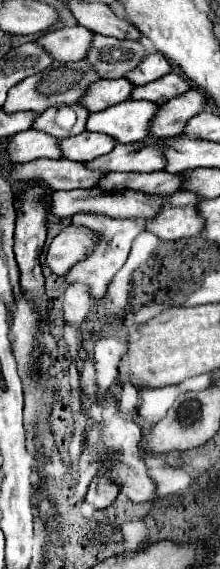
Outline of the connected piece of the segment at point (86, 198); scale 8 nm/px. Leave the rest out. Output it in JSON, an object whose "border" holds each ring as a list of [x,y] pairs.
{"border":[[[73,189],[73,191],[53,191],[49,201],[49,211],[55,217],[73,217],[75,213],[97,213],[119,219],[151,219],[161,209],[165,197],[141,195],[135,191],[101,191],[101,189]]]}

